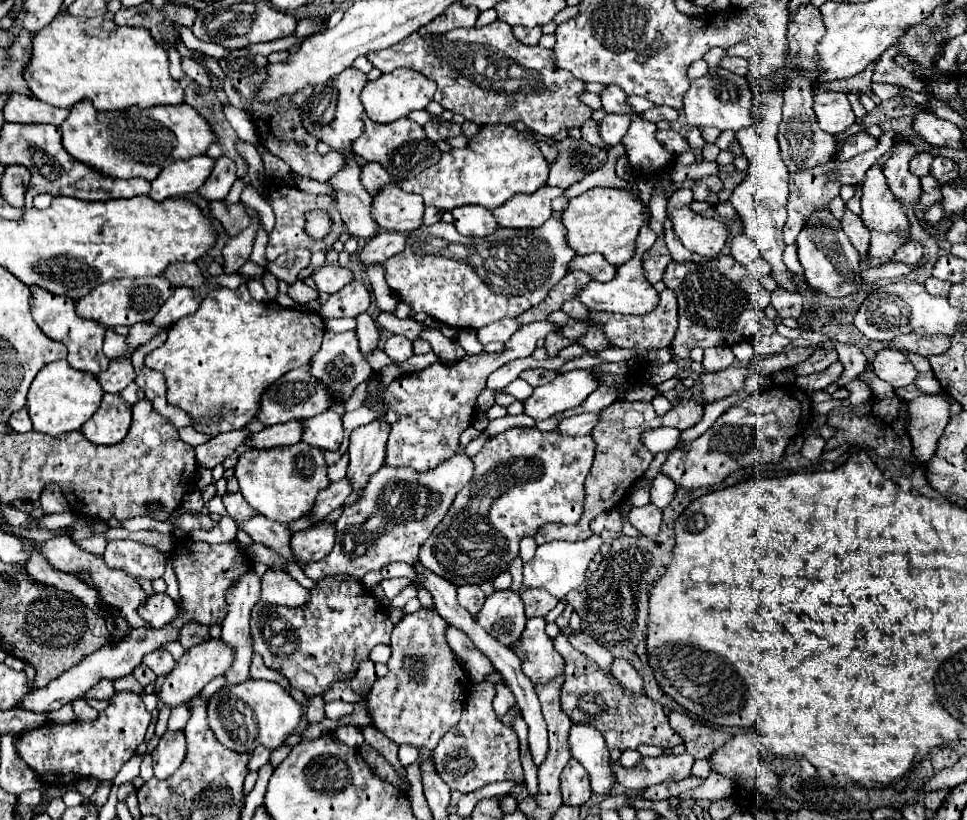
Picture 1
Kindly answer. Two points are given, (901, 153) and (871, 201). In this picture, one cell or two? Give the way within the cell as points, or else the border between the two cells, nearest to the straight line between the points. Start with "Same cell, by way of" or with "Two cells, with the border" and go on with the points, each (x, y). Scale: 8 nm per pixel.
Two cells, with the border (883, 165), (883, 171), (889, 189), (891, 190), (891, 193), (894, 194), (894, 196), (897, 198), (897, 201), (900, 201), (901, 205), (903, 205)

